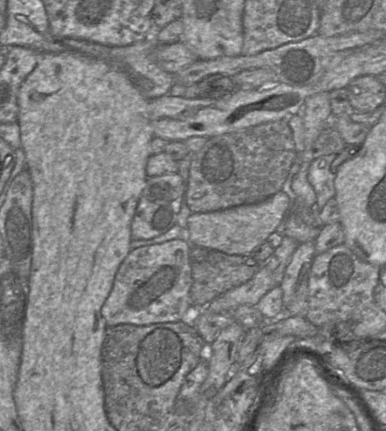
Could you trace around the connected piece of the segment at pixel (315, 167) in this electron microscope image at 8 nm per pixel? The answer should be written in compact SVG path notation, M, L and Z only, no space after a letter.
M328 154L311 161L308 170L308 180L316 193L316 210L319 212L325 204L335 197L335 173L330 171L330 165L337 154Z

